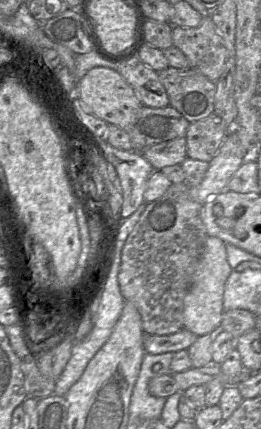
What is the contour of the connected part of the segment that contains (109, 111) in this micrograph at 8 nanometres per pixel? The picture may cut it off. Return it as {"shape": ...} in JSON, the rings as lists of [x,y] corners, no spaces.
{"shape":[[[94,67],[89,70],[77,84],[77,96],[94,116],[123,130],[128,130],[133,125],[143,106],[133,88],[118,71],[107,67]]]}

